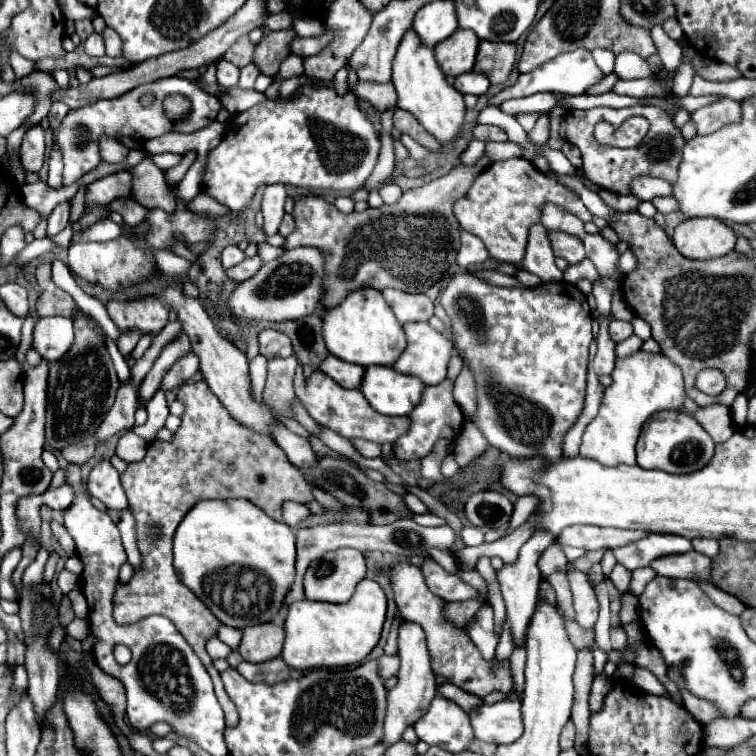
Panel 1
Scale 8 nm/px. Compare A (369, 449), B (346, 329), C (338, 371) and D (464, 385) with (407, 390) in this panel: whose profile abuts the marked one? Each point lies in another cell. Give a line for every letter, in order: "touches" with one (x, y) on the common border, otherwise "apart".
A: apart
B: touches (378, 365)
C: touches (363, 377)
D: apart

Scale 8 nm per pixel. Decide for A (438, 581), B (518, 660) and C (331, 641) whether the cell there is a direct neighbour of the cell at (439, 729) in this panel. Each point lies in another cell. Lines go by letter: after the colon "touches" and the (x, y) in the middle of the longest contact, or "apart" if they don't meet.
A: apart
B: apart
C: apart

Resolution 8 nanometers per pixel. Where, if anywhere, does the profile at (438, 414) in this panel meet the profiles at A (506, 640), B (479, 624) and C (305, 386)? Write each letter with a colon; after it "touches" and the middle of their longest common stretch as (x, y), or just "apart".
A: apart
B: apart
C: touches (407, 431)

